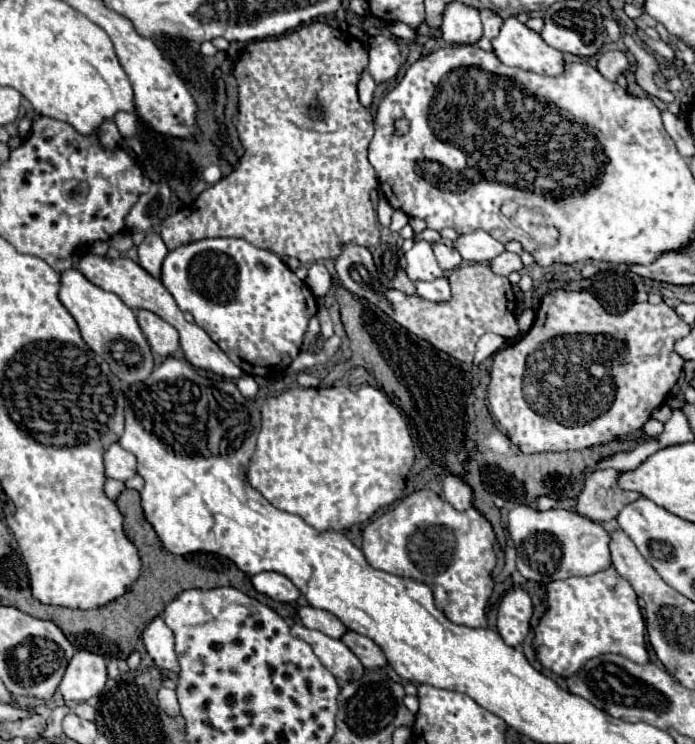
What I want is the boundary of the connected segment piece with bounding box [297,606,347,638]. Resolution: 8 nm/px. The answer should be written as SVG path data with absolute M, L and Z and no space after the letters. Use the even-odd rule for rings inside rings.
M313 606L297 608L297 620L311 630L323 632L329 638L341 638L347 632L347 628L343 624L339 624L339 620L333 614L313 608Z

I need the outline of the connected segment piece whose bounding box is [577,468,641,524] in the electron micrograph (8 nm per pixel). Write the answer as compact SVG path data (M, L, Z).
M615 468L591 472L585 480L581 496L577 498L577 512L593 522L603 524L617 518L625 504L641 498L639 492L627 492L619 488L619 474L621 470Z

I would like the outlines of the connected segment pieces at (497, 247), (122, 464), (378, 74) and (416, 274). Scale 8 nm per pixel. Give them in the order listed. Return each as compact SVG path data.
M475 230L471 234L461 234L453 242L455 250L461 254L463 260L467 262L491 262L497 254L501 254L505 248L501 242L491 238L483 230Z
M113 444L105 452L105 472L115 480L129 480L137 474L137 458L123 450L119 444Z
M373 36L369 42L369 74L373 76L375 84L383 84L397 76L401 68L401 56L397 42L389 36Z
M417 242L407 254L407 276L417 280L437 280L443 276L443 270L439 268L433 248L429 242Z

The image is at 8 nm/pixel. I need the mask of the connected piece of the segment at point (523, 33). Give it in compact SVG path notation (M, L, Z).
M507 18L491 44L497 58L507 66L545 76L559 76L565 70L563 54L549 48L537 32L525 28L517 18Z

